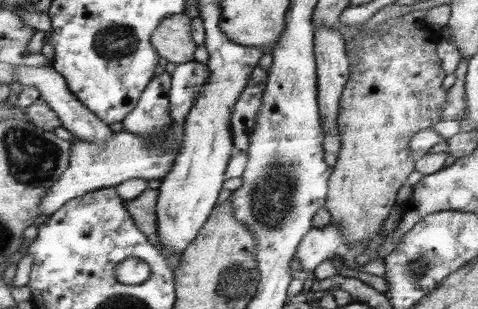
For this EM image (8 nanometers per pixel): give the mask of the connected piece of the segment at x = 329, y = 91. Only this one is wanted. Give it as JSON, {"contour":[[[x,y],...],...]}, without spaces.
{"contour":[[[315,26],[318,63],[318,90],[326,133],[337,128],[339,100],[349,79],[351,64],[345,51],[345,38],[337,28]]]}

